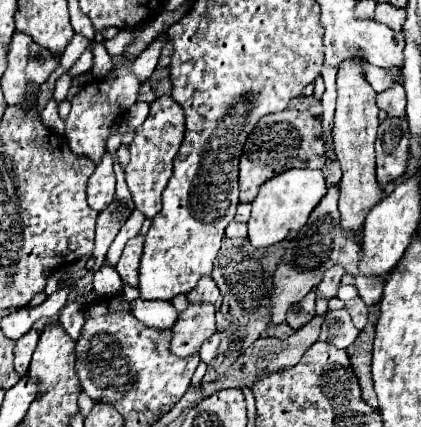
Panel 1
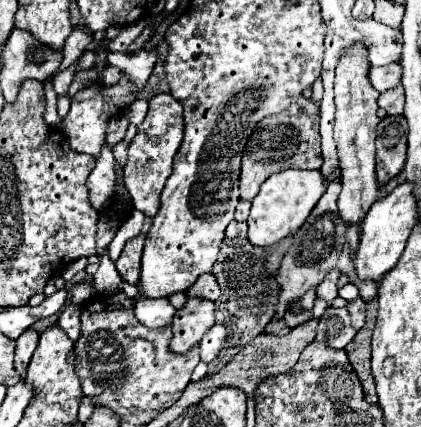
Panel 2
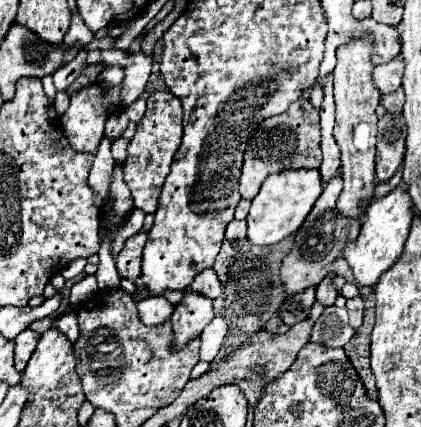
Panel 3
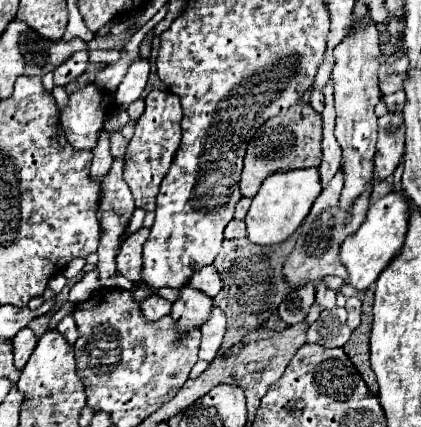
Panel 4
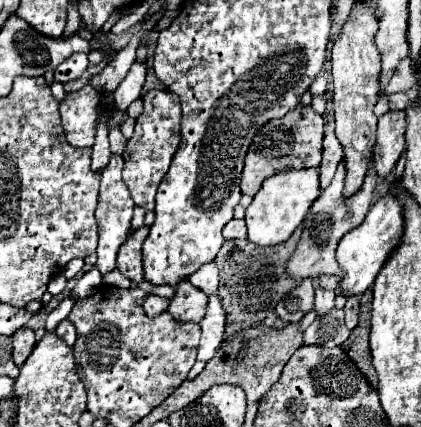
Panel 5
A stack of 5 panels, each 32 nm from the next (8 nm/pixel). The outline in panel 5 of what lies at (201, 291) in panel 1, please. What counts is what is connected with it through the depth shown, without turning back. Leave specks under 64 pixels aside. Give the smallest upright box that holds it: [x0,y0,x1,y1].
[188,262,220,294]

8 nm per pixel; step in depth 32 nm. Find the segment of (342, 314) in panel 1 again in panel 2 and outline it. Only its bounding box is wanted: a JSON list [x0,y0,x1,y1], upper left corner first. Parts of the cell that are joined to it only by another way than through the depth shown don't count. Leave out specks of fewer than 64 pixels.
[316,308,356,348]

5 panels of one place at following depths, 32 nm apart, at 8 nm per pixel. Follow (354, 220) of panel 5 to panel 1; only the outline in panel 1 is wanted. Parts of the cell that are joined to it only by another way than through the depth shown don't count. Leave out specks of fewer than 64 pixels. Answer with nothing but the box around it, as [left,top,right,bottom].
[272,186,384,324]

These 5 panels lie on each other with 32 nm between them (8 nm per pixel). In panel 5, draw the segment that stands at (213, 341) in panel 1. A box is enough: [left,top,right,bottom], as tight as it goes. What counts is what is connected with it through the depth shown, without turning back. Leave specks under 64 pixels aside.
[198,296,226,362]

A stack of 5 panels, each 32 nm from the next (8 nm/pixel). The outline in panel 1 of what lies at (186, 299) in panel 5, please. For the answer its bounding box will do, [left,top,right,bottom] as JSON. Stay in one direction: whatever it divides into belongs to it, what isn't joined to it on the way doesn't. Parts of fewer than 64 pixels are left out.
[172,304,214,356]

